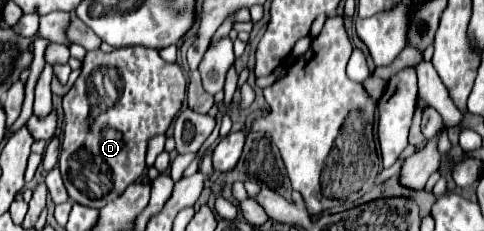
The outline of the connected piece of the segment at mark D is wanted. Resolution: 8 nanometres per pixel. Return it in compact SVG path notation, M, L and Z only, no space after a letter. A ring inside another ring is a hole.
M124 47L112 53L102 53L100 49L88 51L82 63L82 73L70 91L64 95L64 137L60 153L60 171L64 185L72 201L100 209L124 193L128 185L144 173L146 143L154 135L166 133L172 119L180 111L186 99L186 77L176 63L166 63L156 49L146 47Z

